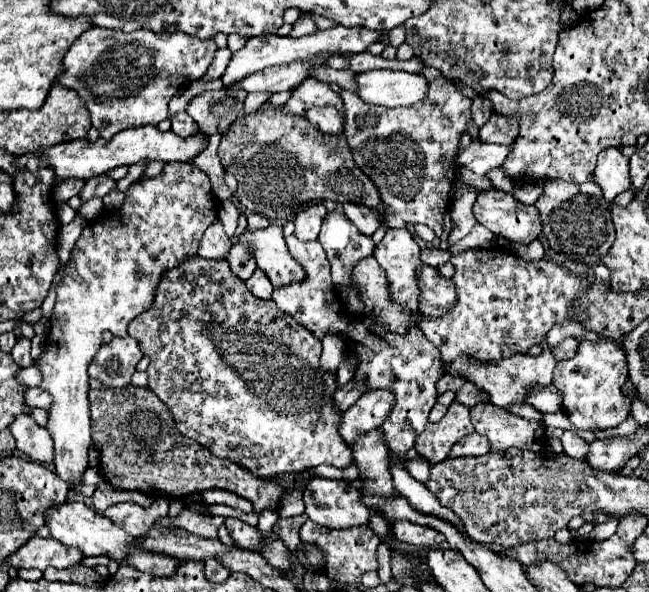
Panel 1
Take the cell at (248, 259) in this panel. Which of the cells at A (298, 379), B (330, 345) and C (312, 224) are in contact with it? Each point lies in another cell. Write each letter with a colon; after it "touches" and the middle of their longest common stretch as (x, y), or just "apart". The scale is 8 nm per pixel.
A: touches (233, 271)
B: apart
C: apart

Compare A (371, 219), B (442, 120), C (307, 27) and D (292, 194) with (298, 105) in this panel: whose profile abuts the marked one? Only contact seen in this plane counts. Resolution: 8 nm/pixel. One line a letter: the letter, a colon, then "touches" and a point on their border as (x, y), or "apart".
A: apart
B: touches (343, 105)
C: apart
D: touches (292, 113)

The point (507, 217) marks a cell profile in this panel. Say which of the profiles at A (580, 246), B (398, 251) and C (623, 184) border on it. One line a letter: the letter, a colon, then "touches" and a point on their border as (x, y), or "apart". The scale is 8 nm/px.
A: touches (540, 217)
B: apart
C: apart

